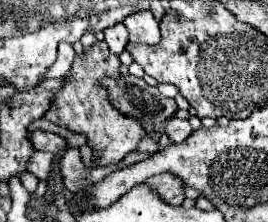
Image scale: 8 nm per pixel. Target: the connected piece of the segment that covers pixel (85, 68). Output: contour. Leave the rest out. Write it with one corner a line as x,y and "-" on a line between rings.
96,42
94,46
86,48
84,58
74,60
70,74
66,76
64,88
56,94
54,108
50,106
50,110
44,114
44,118
48,122
52,122
60,128
76,132
76,134
84,134
86,144
92,148
92,152
94,154
100,152
100,156
96,160
92,160
92,164
98,168
122,162
124,156
128,156
132,150
146,152
146,154
154,154
158,150
158,144
144,132
144,128
138,122
116,112
114,106
110,108
106,88
102,88
98,84
104,76
120,76
118,68
120,68
118,56
110,54
110,50
104,42

